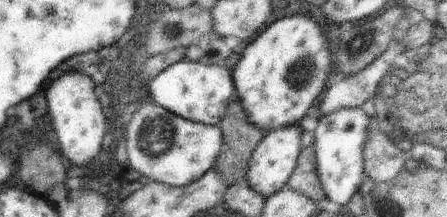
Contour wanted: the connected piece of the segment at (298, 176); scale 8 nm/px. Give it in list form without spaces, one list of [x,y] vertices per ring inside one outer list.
[[[314,144],[303,147],[298,155],[294,170],[284,189],[290,188],[307,196],[310,200],[324,199],[325,194],[317,175]]]

